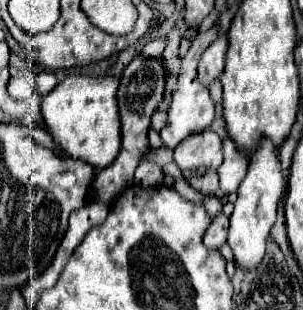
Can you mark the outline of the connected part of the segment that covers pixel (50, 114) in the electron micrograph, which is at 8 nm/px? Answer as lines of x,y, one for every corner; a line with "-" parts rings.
67,76
41,100
45,126
53,140
73,158
81,158
97,170
107,168
121,148
121,122
117,108
119,78
105,76

